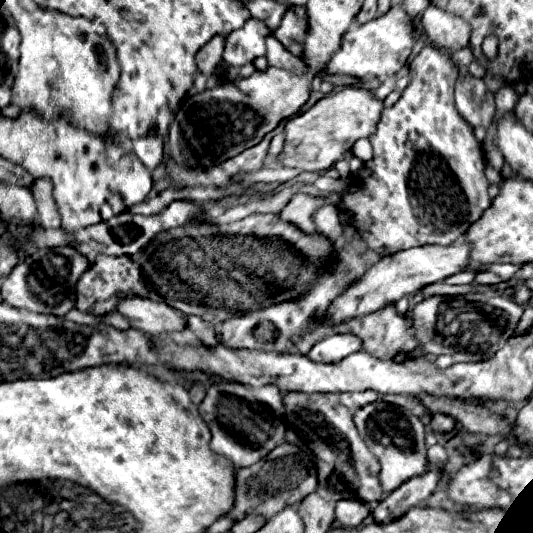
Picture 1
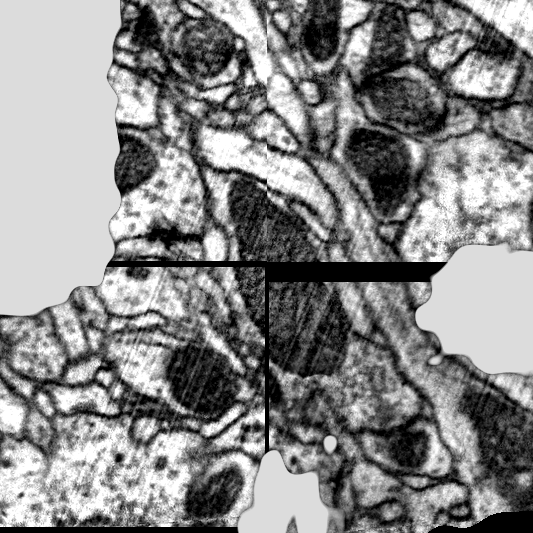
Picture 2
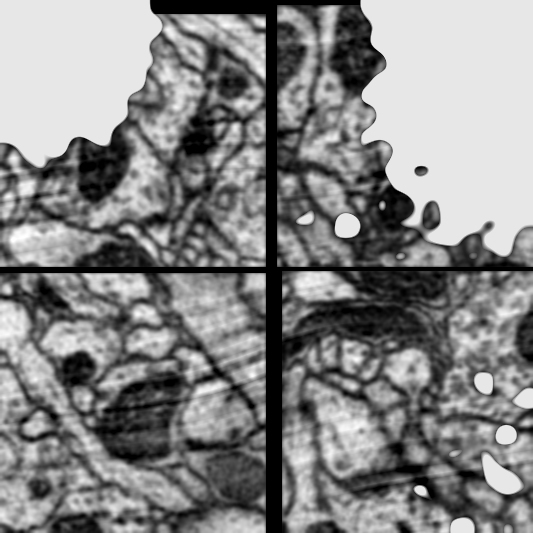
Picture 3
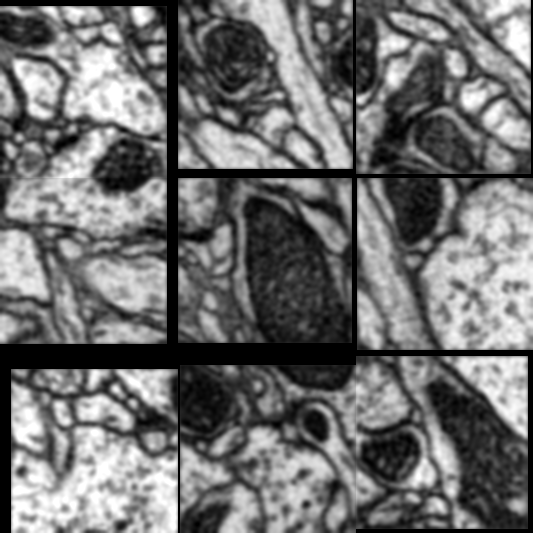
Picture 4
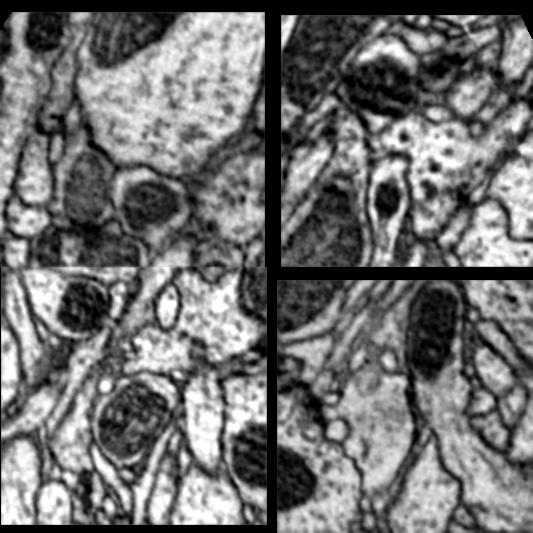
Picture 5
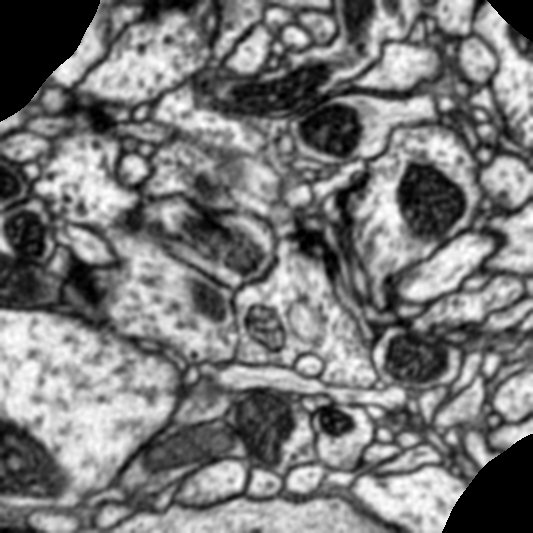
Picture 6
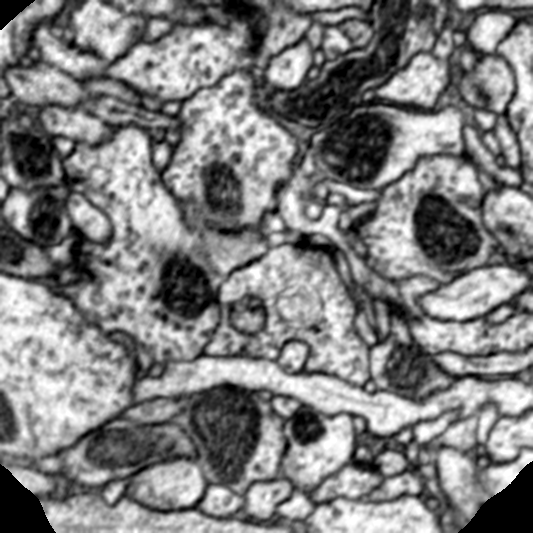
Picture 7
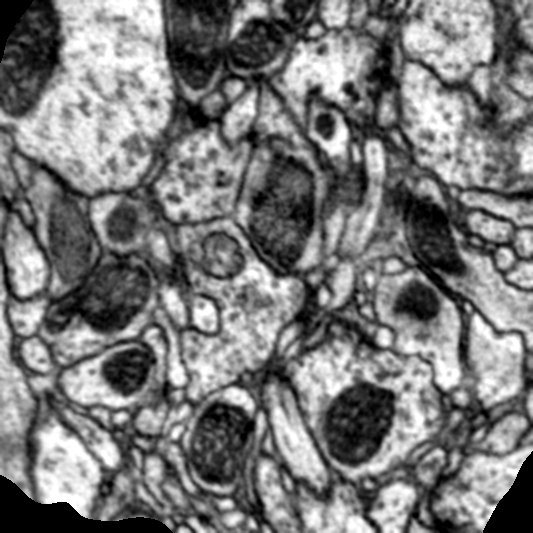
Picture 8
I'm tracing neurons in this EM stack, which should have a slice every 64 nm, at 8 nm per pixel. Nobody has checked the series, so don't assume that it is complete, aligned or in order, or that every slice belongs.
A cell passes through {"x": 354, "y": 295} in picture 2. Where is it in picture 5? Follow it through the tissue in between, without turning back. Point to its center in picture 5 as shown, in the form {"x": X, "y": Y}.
{"x": 308, "y": 160}

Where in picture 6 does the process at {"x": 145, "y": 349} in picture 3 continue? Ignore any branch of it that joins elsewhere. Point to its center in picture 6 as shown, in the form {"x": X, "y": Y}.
{"x": 303, "y": 478}

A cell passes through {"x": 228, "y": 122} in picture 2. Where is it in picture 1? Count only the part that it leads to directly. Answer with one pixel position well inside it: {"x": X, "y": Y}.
{"x": 444, "y": 288}

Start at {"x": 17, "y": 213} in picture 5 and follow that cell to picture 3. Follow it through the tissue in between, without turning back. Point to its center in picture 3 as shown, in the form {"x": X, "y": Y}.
{"x": 196, "y": 367}

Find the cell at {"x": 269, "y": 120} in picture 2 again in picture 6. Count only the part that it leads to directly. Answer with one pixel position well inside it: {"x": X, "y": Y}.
{"x": 310, "y": 366}

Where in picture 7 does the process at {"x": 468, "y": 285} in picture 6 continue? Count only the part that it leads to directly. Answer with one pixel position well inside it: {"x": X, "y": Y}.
{"x": 502, "y": 313}

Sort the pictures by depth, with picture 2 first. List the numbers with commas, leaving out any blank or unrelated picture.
2, 4, 1, 5, 8, 6, 7, 3

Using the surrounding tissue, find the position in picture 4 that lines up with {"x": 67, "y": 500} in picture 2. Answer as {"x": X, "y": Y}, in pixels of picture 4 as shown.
{"x": 70, "y": 512}

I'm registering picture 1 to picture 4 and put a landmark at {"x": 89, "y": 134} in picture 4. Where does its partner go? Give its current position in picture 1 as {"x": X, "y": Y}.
{"x": 481, "y": 191}

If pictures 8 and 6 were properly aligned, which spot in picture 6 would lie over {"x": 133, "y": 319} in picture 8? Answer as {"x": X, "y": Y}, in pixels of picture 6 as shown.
{"x": 294, "y": 411}

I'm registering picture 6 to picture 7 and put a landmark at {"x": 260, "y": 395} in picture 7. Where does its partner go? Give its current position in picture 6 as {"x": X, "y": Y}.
{"x": 286, "y": 396}

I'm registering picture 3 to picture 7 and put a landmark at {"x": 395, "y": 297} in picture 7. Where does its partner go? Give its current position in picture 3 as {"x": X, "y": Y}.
{"x": 184, "y": 140}

